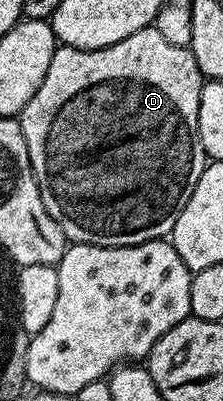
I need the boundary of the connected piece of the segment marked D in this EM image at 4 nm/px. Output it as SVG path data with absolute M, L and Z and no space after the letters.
M155 26L138 30L130 34L130 38L122 38L122 42L114 42L105 48L57 47L54 58L50 58L50 70L46 70L46 78L42 86L38 86L38 94L34 94L30 102L26 102L18 119L32 173L42 194L42 202L50 218L58 222L69 241L113 248L158 240L171 233L174 222L178 222L178 214L182 214L182 206L190 202L190 194L194 194L194 186L198 186L198 178L202 178L202 170L206 163L204 147L198 138L198 106L200 91L204 89L205 83L205 77L201 76L198 70L198 62L194 62L192 51L187 47L174 46L171 42L166 42L166 38L158 34Z

